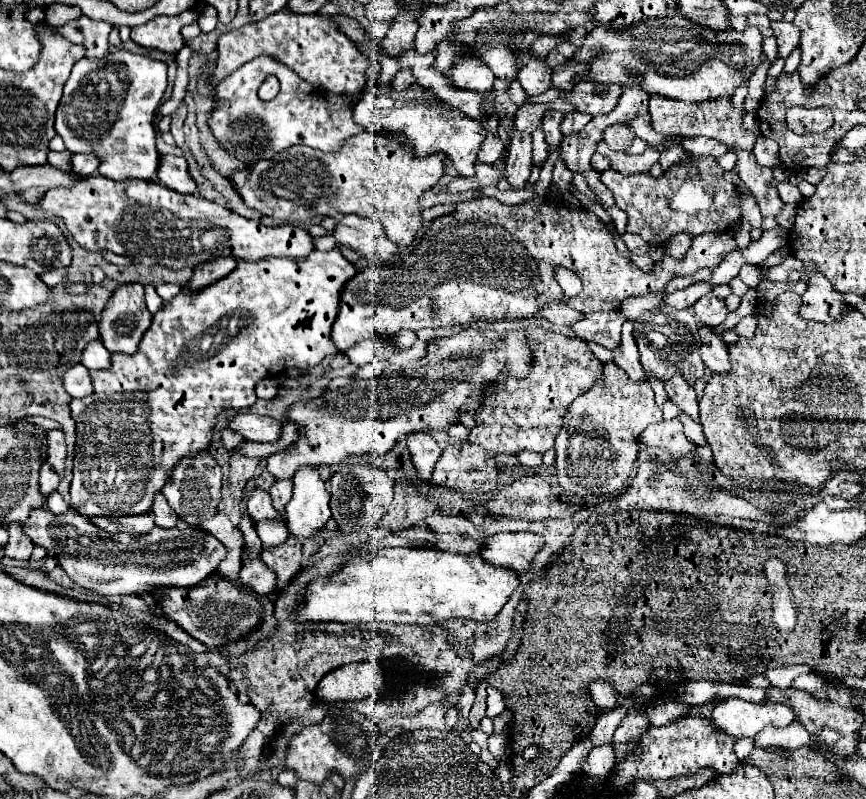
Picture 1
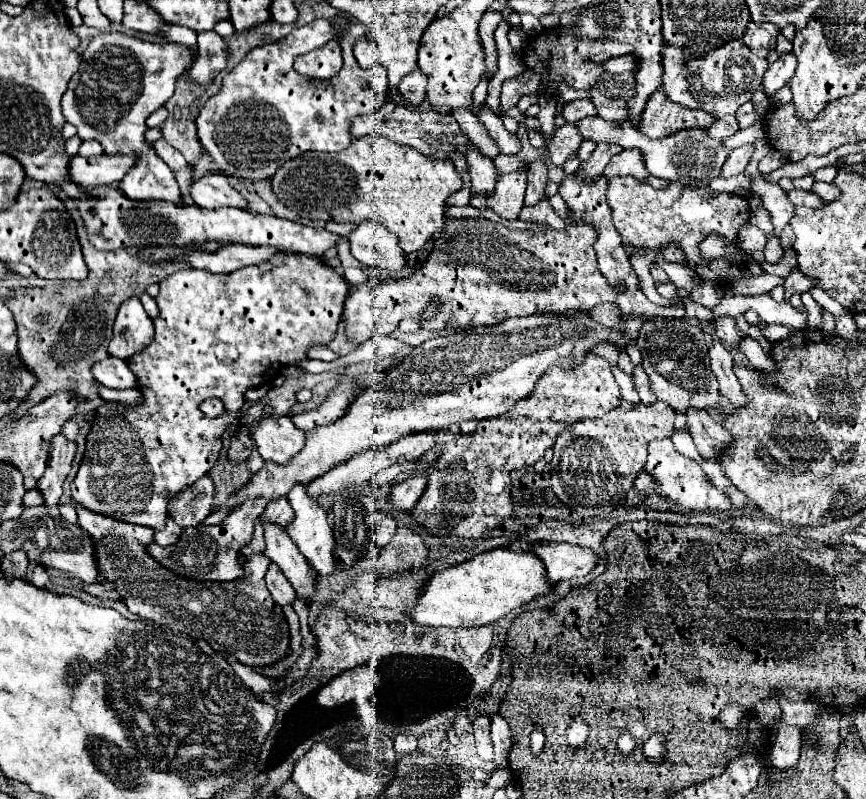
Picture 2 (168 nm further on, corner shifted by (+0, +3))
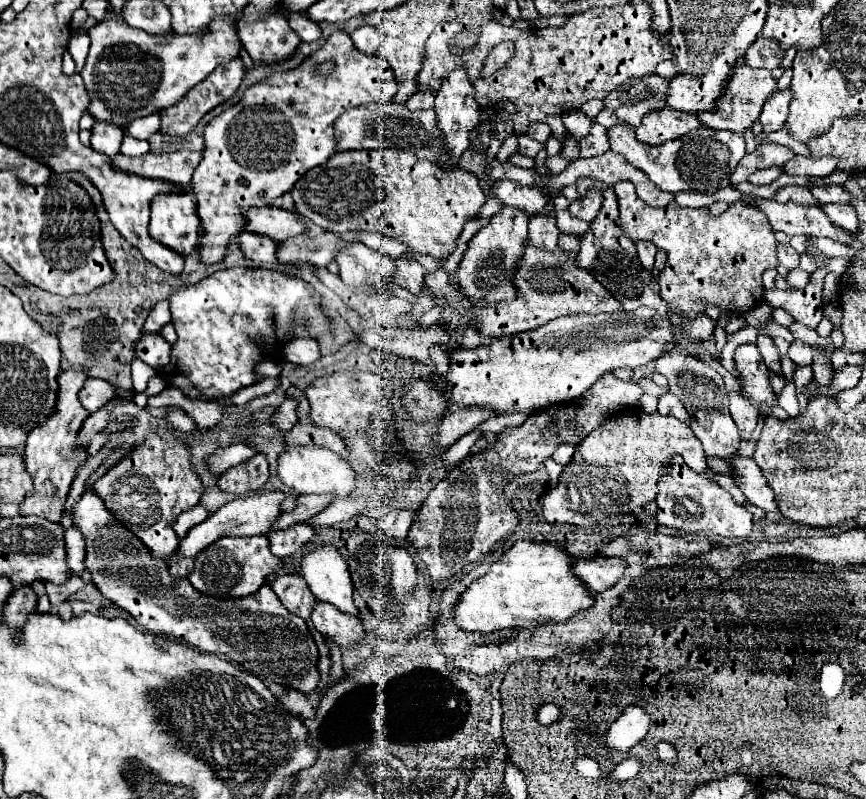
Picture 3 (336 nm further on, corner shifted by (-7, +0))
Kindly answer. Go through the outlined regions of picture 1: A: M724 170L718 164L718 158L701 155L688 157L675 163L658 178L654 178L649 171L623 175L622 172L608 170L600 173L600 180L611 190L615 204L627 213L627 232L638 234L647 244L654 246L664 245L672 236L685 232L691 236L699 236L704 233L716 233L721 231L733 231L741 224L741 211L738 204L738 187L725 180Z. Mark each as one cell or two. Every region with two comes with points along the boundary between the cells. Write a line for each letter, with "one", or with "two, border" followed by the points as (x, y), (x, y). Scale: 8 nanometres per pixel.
A: one

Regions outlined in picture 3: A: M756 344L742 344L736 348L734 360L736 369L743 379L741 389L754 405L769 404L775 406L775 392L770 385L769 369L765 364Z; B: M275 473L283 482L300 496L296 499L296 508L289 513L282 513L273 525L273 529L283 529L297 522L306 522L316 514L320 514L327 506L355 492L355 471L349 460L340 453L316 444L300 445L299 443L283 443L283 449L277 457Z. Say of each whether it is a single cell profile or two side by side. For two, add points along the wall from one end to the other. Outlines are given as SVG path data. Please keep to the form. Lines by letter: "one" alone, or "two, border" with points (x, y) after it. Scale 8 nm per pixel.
A: one
B: two, border (299, 494), (324, 494), (330, 492), (337, 496)

